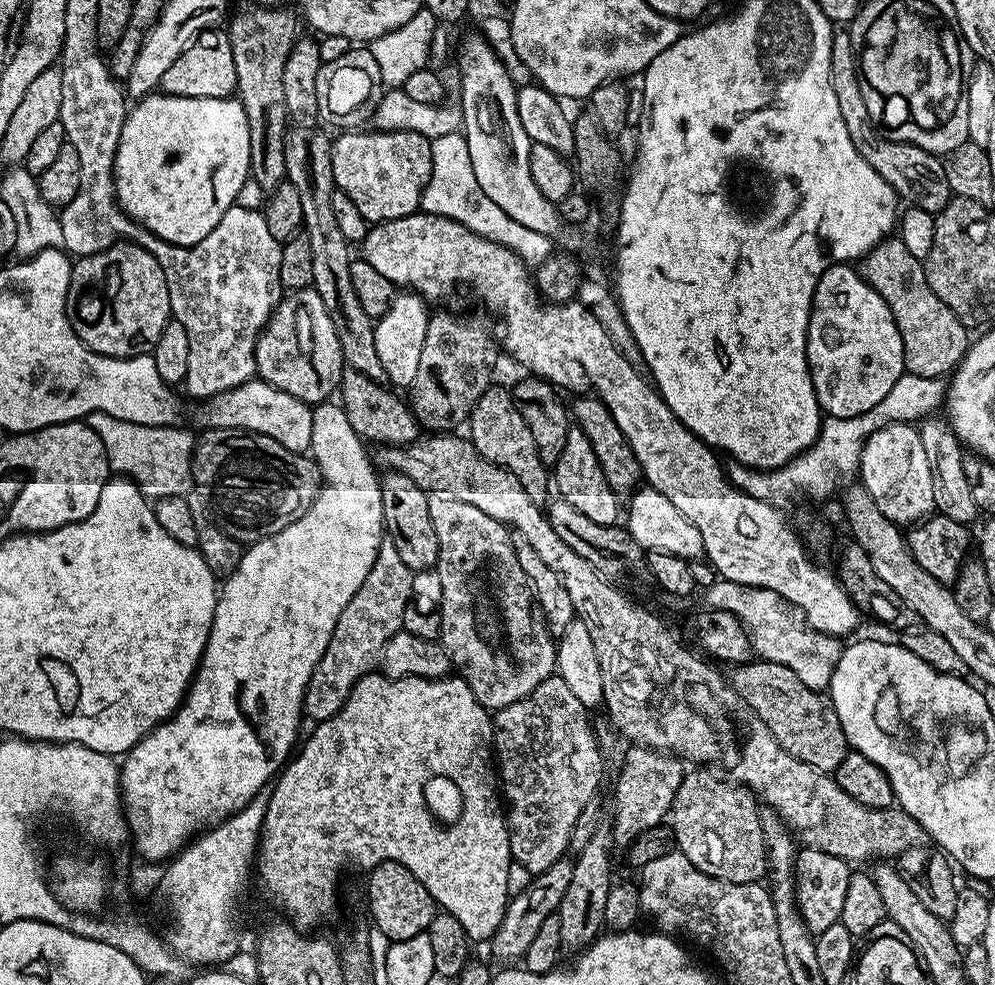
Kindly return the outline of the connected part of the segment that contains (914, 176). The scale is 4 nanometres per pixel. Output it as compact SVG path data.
M840 30L830 40L828 54L828 78L834 86L834 94L838 98L838 110L842 113L842 122L846 122L846 130L850 130L850 142L860 151L860 156L874 166L874 170L885 182L896 191L901 201L906 201L913 208L921 208L930 213L937 213L953 199L950 186L946 182L944 160L931 152L922 150L913 144L903 144L890 140L881 134L868 116L862 98L862 80L858 75L858 53L852 44L852 34L848 30Z

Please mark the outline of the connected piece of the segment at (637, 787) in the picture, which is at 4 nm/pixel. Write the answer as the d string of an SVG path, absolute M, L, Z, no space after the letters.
M628 746L616 776L616 809L610 823L612 843L617 849L627 849L643 831L665 823L685 775L685 761L654 748Z

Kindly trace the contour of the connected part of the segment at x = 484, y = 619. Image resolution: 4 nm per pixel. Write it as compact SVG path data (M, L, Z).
M429 495L428 505L430 506L430 522L434 522L434 534L438 538L438 562L434 571L438 577L442 578L442 600L438 611L440 614L440 638L438 643L444 647L446 654L450 658L453 669L458 673L461 680L470 686L474 698L478 698L480 705L489 710L505 708L522 698L526 698L546 678L550 678L556 672L556 640L554 639L549 627L544 622L540 609L534 603L532 589L528 586L528 579L518 566L518 554L513 535L503 524L499 524L490 514L482 514L482 510L477 510L475 506L466 506L466 502L454 502L445 496Z

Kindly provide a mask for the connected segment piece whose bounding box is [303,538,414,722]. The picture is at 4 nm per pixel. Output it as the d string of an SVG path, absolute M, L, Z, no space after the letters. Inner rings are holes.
M384 539L378 550L378 558L374 558L374 566L370 566L370 574L366 574L366 582L362 582L362 586L358 586L358 594L354 594L354 598L346 602L346 610L342 610L338 618L338 626L334 626L330 646L326 646L326 654L322 654L306 686L303 715L307 719L309 716L312 722L319 722L329 720L334 714L338 714L338 710L342 710L342 706L347 702L352 686L369 672L377 671L380 655L384 653L386 642L390 642L390 638L394 638L394 634L404 627L404 611L408 604L413 603L413 575L413 572L406 566L406 562L402 562L398 550L394 550L391 540Z

